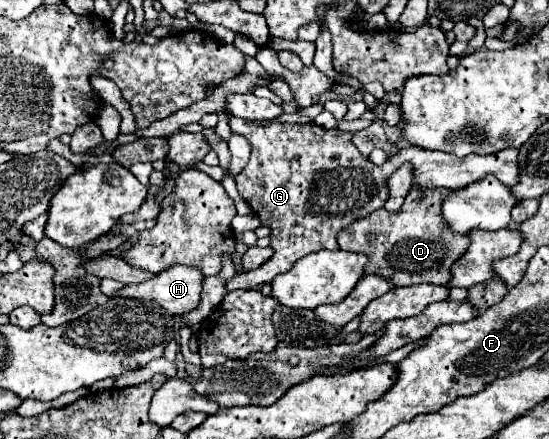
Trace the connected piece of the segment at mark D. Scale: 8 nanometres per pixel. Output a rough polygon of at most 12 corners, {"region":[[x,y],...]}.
{"region":[[448,189],[344,227],[338,247],[396,287],[446,285],[468,235],[440,215]]}

